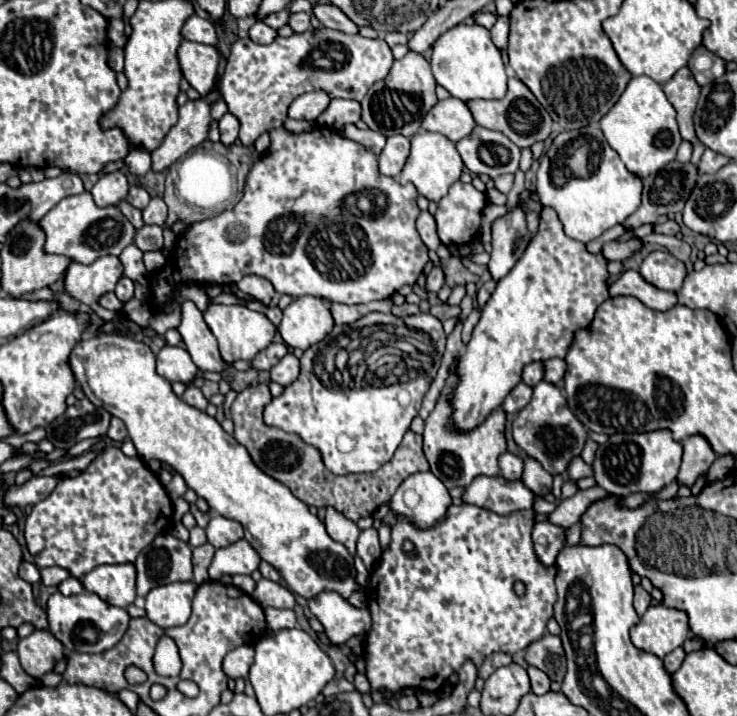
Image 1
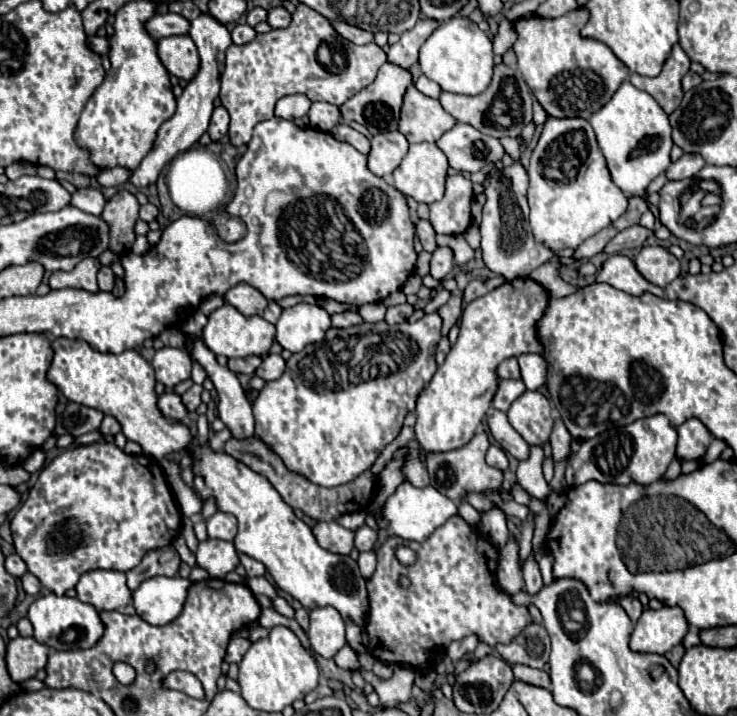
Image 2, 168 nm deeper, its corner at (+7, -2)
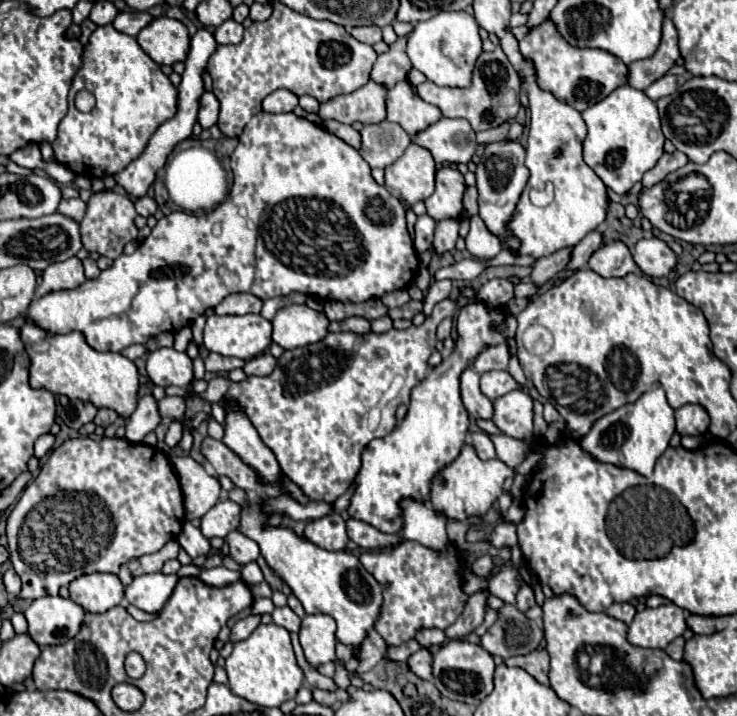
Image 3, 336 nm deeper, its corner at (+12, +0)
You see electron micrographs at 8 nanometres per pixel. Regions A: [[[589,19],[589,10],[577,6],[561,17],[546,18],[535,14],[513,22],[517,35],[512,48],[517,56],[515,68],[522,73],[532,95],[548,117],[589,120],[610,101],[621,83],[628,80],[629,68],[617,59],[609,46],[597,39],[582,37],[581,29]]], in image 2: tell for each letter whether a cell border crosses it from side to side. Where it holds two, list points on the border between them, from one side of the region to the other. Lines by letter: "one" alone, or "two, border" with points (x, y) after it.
A: one

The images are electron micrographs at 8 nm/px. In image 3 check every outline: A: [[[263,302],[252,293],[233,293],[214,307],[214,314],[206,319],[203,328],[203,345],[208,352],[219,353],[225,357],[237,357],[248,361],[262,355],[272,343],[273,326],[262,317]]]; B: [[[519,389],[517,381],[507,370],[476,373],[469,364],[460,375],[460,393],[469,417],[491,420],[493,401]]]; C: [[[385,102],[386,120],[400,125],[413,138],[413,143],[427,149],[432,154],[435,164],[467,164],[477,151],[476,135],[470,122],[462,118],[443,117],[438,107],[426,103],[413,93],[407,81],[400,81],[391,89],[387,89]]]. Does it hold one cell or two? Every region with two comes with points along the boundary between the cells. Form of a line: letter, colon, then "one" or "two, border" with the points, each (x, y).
A: two, border (214, 314), (245, 314), (247, 312), (260, 314)
B: two, border (481, 376), (478, 382), (479, 388), (492, 401)
C: two, border (442, 117), (420, 130), (413, 138)

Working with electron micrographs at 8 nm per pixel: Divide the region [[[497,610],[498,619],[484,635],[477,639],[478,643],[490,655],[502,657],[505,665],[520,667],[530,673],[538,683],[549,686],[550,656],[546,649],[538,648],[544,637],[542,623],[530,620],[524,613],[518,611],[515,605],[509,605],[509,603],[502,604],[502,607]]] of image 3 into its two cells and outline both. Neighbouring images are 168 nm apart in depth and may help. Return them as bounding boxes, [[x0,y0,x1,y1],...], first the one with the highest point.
[[477,603,544,661],[505,649,550,686]]

